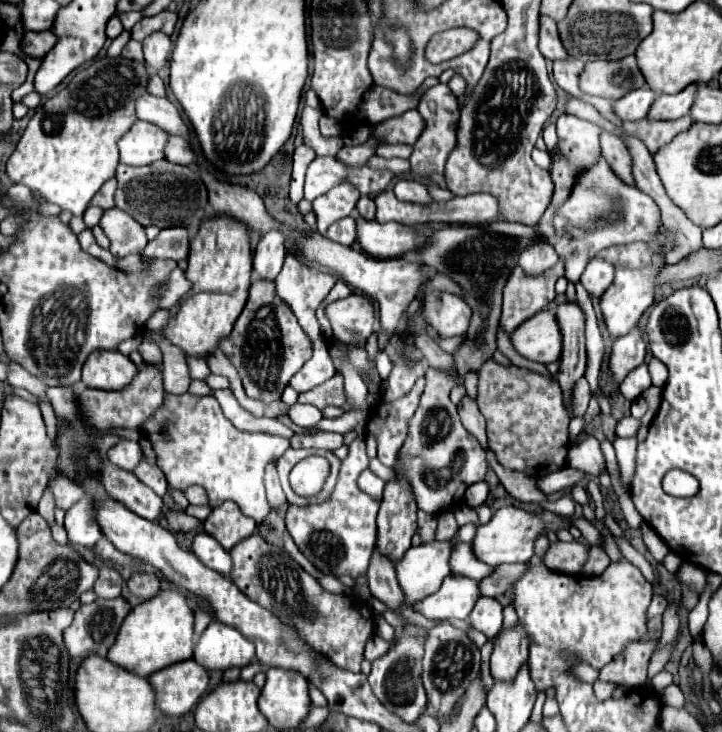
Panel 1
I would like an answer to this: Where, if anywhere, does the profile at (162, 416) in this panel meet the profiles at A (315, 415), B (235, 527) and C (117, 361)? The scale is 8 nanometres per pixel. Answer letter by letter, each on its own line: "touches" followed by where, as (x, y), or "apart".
A: apart
B: touches (239, 509)
C: apart

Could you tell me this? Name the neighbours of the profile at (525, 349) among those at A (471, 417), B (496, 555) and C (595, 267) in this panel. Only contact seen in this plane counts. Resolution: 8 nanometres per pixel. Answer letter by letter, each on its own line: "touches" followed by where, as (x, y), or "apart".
A: apart
B: apart
C: apart

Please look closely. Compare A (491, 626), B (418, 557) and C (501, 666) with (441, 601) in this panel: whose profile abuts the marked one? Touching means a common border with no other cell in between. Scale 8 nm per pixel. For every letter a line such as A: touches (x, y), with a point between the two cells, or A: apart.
A: touches (473, 608)
B: touches (434, 591)
C: apart

